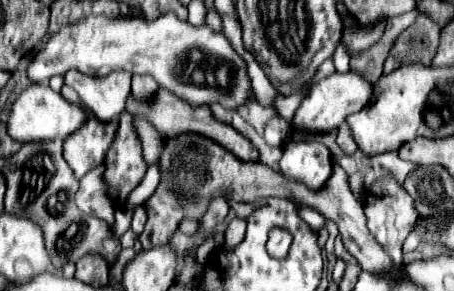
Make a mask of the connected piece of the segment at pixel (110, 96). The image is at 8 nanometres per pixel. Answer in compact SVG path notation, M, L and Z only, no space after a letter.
M69 69L65 73L65 83L71 85L79 93L81 103L87 105L87 109L91 109L91 113L101 121L115 119L125 109L125 101L131 93L131 73L123 69L115 69L109 75L85 75L77 69Z

